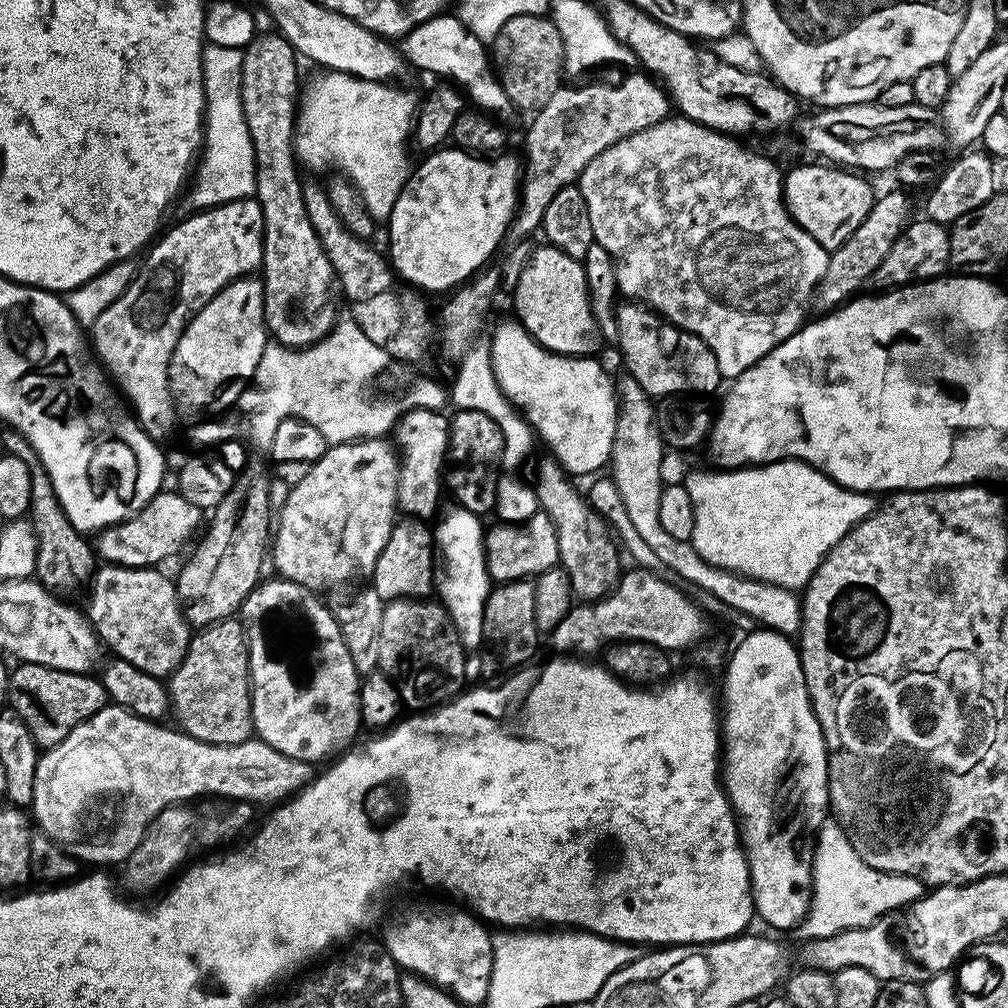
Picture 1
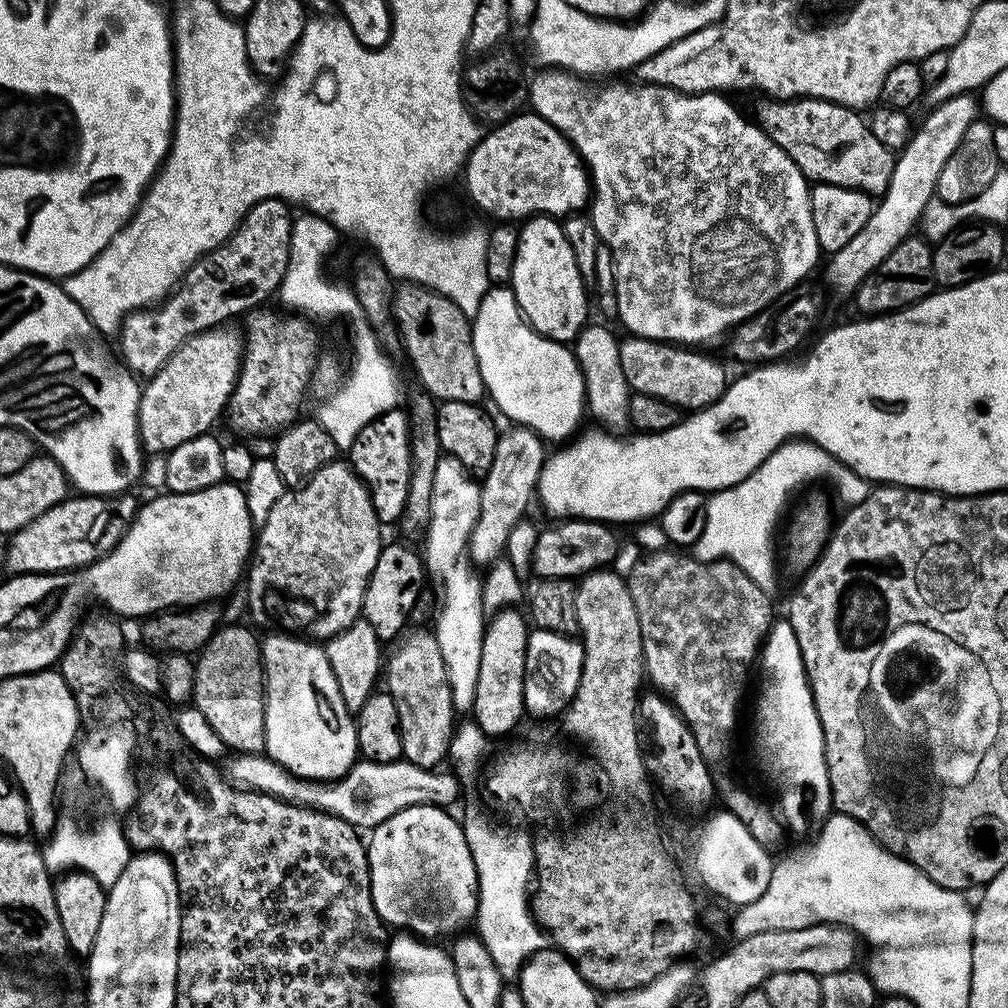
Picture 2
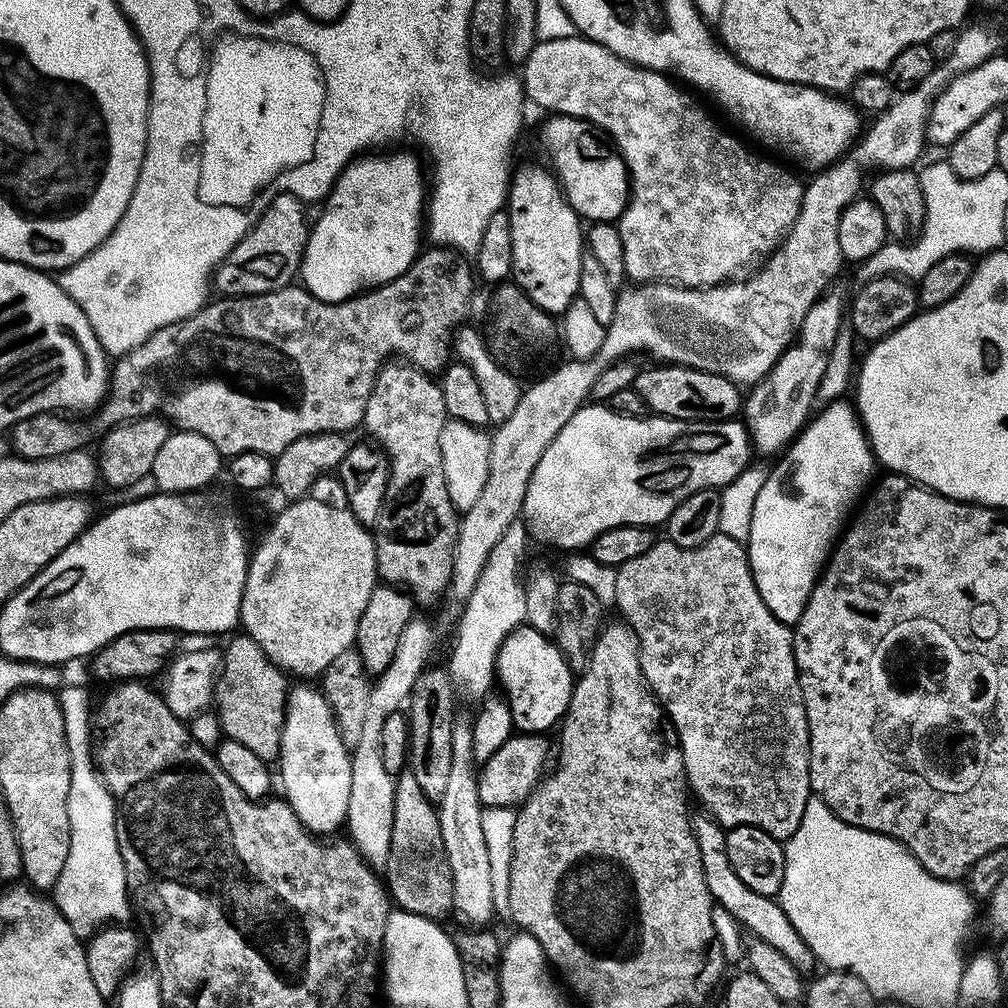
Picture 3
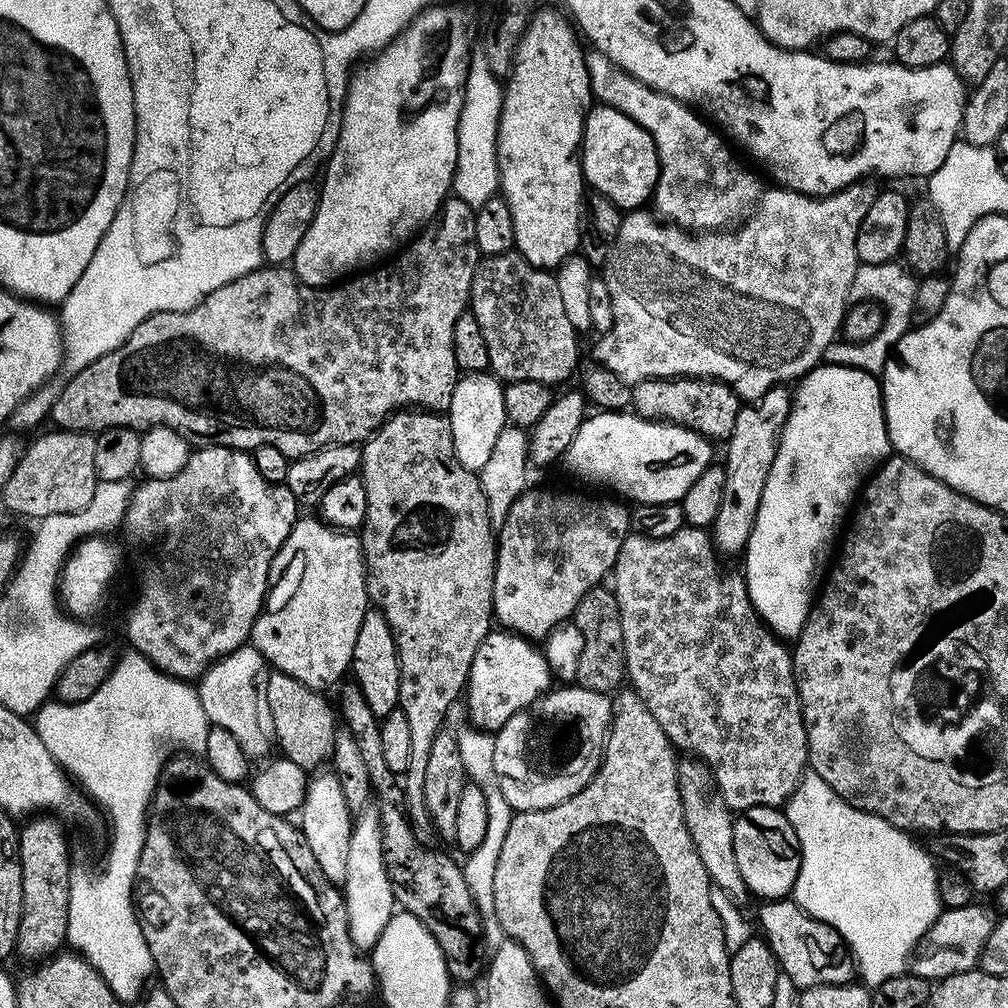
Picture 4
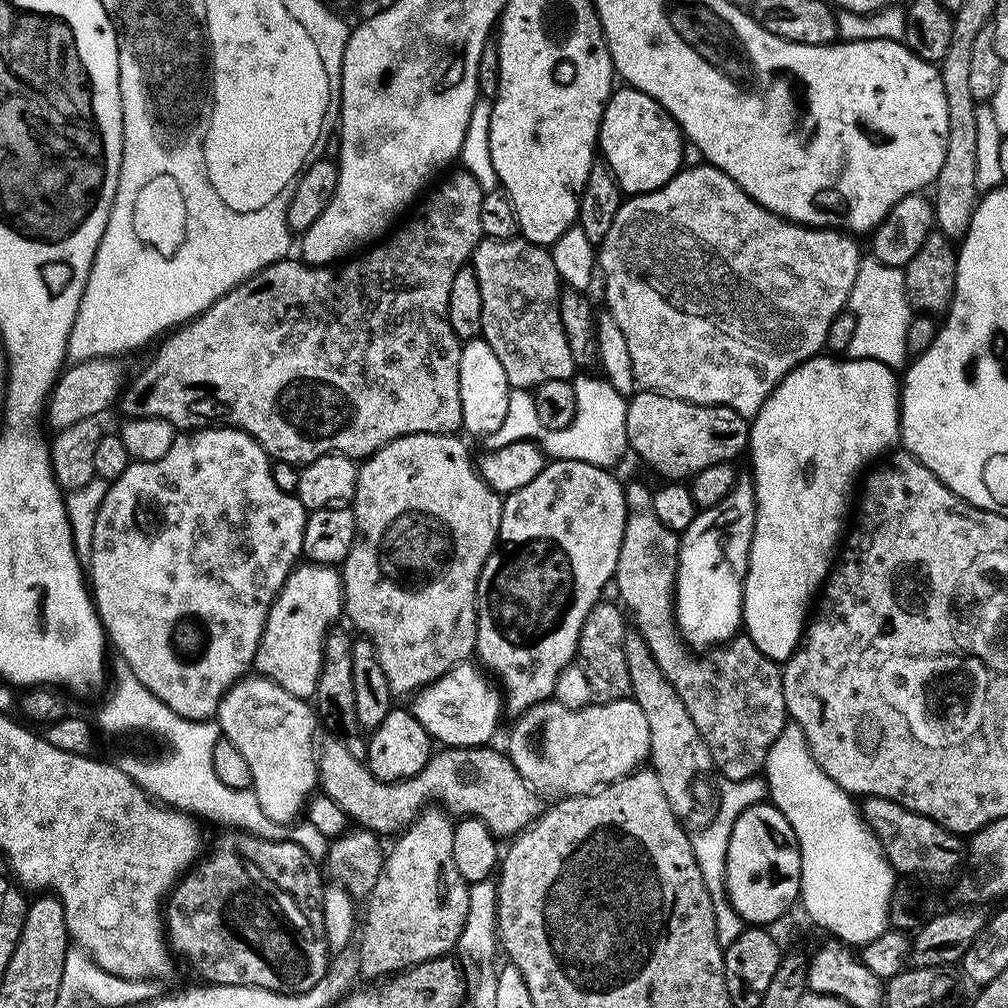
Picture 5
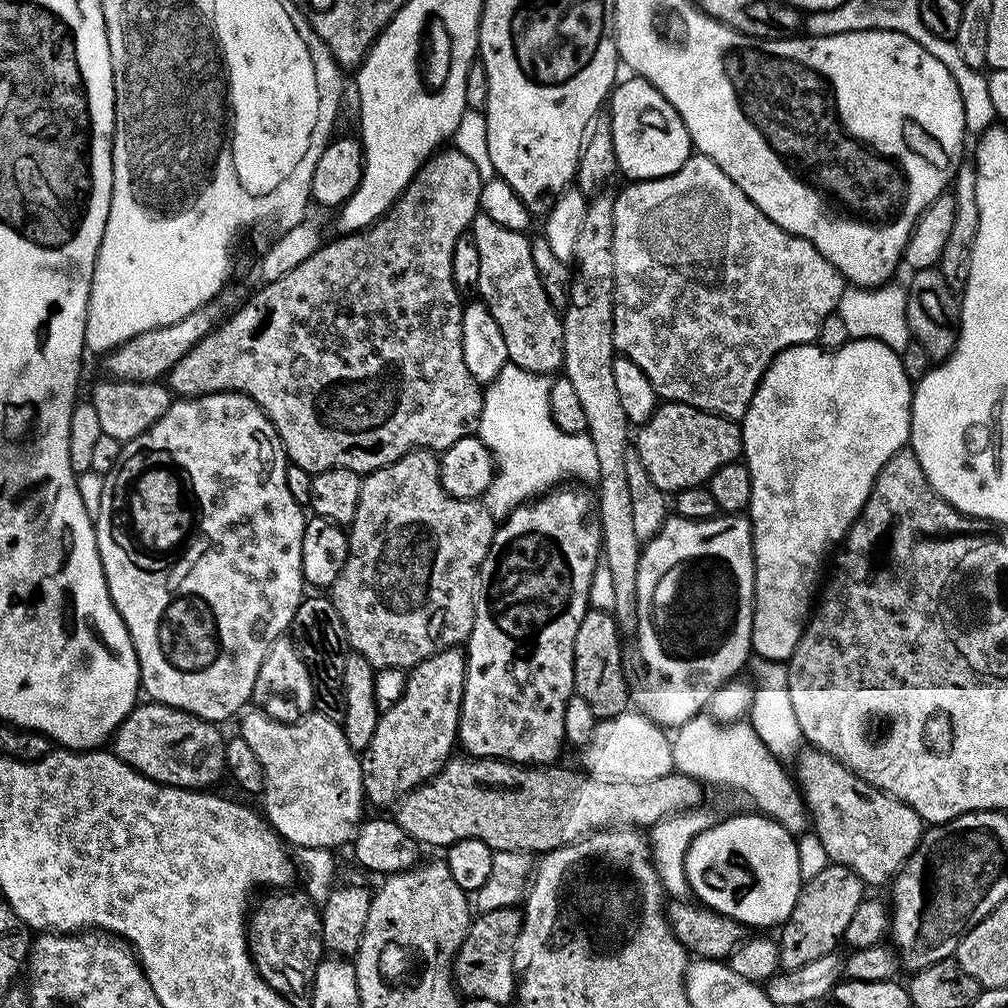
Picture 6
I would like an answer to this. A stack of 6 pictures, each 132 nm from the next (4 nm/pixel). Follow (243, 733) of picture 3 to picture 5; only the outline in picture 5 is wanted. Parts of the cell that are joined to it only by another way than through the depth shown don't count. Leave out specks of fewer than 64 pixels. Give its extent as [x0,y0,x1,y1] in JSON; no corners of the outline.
[318,739,542,838]

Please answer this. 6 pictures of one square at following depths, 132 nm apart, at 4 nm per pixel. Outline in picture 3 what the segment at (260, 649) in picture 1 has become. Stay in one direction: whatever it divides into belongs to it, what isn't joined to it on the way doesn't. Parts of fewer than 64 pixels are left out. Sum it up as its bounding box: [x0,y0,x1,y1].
[280,682,352,834]

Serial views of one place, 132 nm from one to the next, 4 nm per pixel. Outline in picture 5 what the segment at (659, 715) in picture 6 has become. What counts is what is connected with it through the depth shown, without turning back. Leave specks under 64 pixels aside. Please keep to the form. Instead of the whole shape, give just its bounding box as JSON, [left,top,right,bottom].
[676,479,756,650]

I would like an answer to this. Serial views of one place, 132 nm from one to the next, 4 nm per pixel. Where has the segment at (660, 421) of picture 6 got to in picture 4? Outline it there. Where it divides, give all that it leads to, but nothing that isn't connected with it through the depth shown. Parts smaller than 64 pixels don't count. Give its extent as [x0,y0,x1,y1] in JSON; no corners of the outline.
[631,378,742,442]

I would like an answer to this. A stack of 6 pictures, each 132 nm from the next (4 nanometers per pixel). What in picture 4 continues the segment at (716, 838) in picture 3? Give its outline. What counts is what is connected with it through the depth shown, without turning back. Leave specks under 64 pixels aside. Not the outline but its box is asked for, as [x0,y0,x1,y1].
[760,898,857,990]

